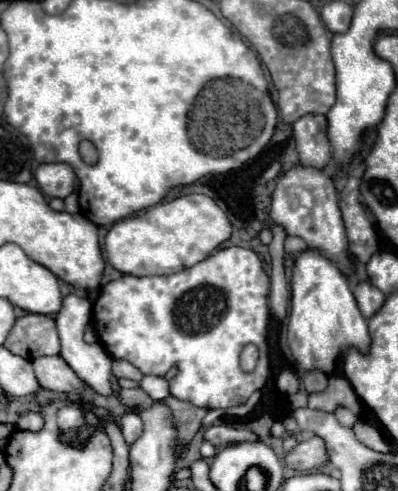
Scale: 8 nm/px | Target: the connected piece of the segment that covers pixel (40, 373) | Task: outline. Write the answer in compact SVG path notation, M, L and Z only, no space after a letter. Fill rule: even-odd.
M60 356L36 358L32 360L32 366L42 388L62 392L62 394L84 396L86 392L84 380Z

